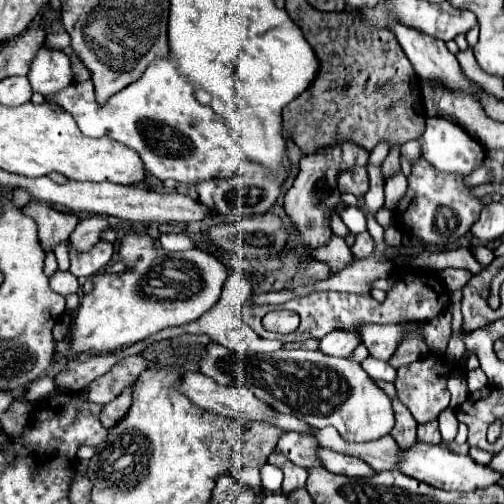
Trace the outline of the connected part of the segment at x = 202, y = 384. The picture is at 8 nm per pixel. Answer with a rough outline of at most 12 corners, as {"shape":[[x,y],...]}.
{"shape":[[184,370],[178,390],[204,410],[266,422],[274,410],[244,386]]}

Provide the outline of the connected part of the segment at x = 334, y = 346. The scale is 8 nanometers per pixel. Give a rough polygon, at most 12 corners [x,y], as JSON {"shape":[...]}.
{"shape":[[330,332],[318,350],[346,358],[360,344],[352,332]]}

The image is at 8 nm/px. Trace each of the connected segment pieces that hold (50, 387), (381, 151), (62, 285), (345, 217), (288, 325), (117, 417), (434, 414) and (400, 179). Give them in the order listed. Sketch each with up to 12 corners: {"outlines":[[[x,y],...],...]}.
{"outlines":[[[42,376],[28,386],[24,398],[38,402],[56,390],[50,376]],[[378,144],[368,160],[368,166],[380,166],[388,156],[390,146]],[[60,272],[50,278],[54,292],[62,296],[78,292],[76,276]],[[348,206],[342,222],[350,232],[366,230],[366,216],[358,208]],[[276,310],[264,316],[264,328],[280,334],[294,332],[298,314]],[[132,388],[104,406],[102,426],[110,430],[128,414]],[[402,366],[398,400],[418,424],[448,408],[454,366]],[[396,174],[384,184],[384,208],[396,210],[406,194],[404,174]]]}

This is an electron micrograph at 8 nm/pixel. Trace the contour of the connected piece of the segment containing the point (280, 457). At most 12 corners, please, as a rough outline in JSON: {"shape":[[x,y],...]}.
{"shape":[[272,452],[268,464],[284,472],[282,494],[306,484],[306,468],[292,464],[282,452]]}

